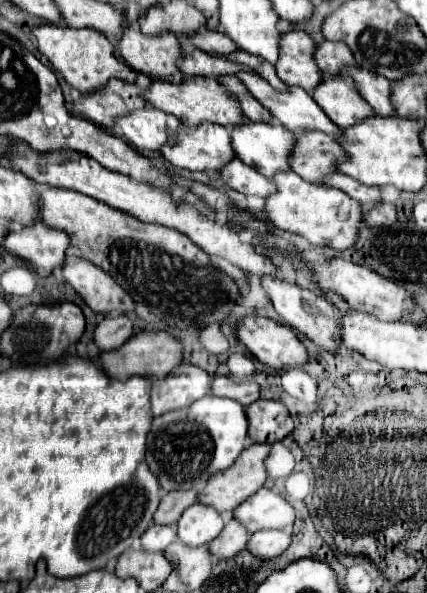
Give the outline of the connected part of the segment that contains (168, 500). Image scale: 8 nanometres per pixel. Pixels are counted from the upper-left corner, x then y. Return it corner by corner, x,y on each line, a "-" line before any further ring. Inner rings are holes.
180,489
180,491
166,493
160,501
160,507
156,509
156,519
154,521
160,523
160,525
174,525
180,519
180,515
190,505
196,503
196,499
198,499
198,491
194,491
194,489
188,489
188,491

